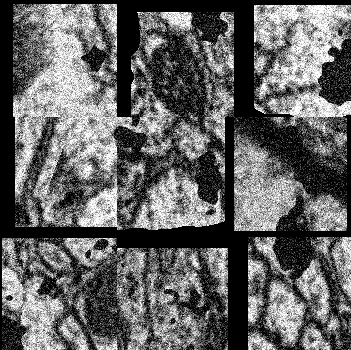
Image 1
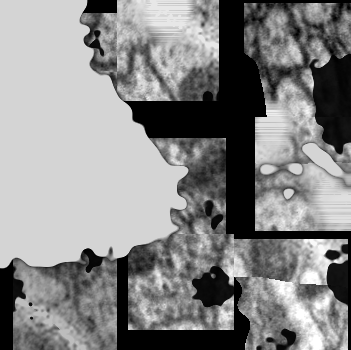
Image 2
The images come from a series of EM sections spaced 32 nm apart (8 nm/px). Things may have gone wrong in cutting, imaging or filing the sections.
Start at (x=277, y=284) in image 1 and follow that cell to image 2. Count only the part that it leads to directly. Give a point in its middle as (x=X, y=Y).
(x=294, y=111)

